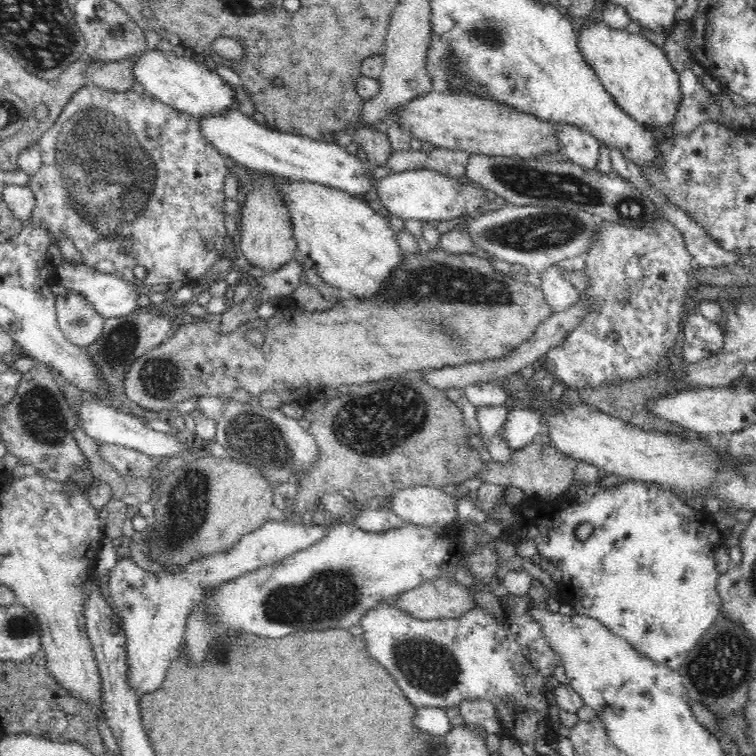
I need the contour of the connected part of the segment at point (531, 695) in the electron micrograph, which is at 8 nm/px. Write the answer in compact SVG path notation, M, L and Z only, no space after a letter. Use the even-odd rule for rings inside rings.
M529 593L509 595L509 602L509 619L505 621L497 620L481 607L472 608L462 618L432 620L414 618L398 609L392 600L384 600L359 624L370 656L394 677L415 707L447 709L466 700L487 698L496 709L502 736L534 747L538 738L547 739L550 722L545 685L562 661L531 616L534 601ZM534 642L542 642L540 658Z

